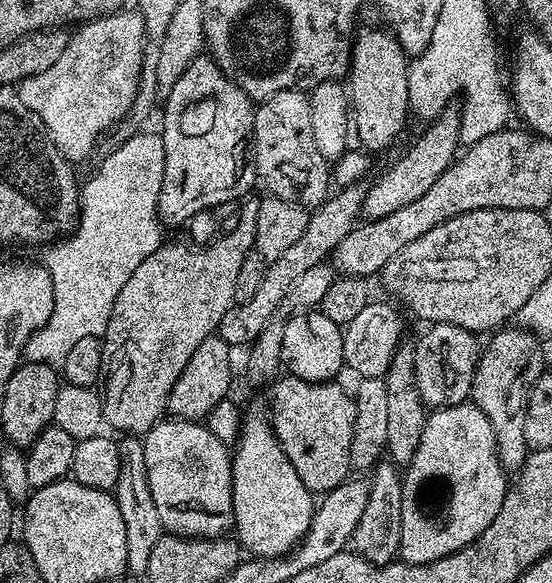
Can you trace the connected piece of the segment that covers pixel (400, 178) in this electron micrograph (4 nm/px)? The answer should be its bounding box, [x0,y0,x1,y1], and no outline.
[363,109,461,220]

